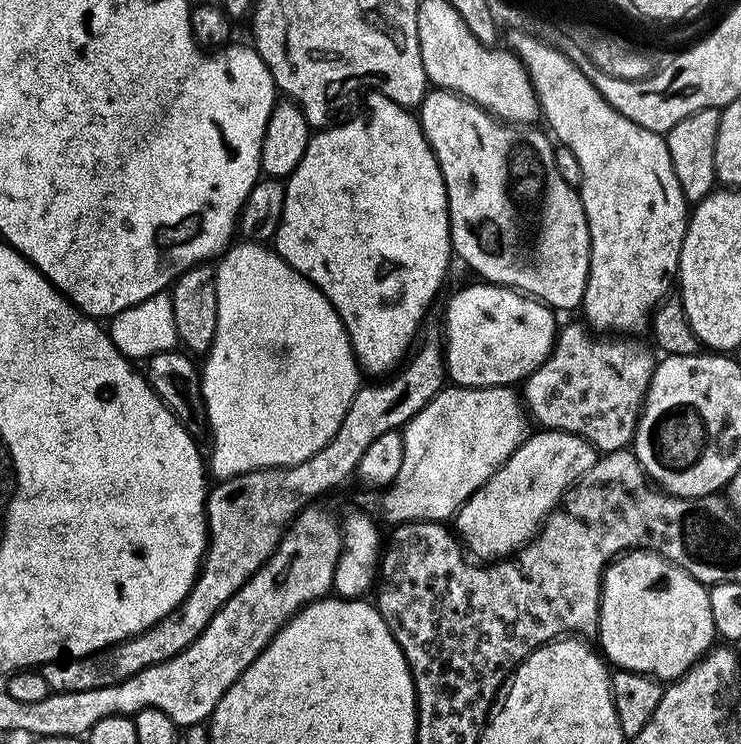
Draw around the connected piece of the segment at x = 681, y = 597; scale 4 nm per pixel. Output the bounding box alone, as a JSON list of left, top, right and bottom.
[598,550,716,682]

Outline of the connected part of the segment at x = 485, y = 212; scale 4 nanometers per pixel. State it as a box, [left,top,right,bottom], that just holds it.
[418,90,590,310]

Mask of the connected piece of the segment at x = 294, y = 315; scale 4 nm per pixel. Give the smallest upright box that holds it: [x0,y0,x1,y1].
[198,242,362,481]

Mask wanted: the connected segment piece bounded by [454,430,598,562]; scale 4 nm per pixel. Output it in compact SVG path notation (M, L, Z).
M551 430L533 431L518 446L514 454L511 454L509 460L469 497L455 515L454 528L463 547L467 551L469 548L480 562L495 562L519 552L540 532L545 521L561 507L565 497L583 481L596 465L597 459L595 446L589 440L583 440L581 436Z

